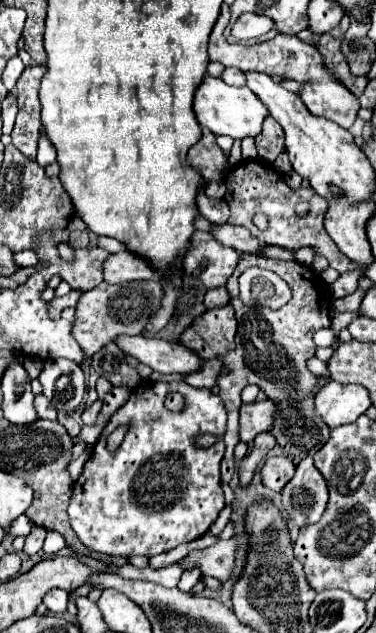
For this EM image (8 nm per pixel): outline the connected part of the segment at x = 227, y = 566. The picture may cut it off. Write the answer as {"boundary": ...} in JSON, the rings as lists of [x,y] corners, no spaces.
{"boundary":[[[220,540],[210,548],[190,552],[186,558],[182,558],[182,570],[200,568],[204,576],[218,578],[220,582],[230,578],[230,572],[234,568],[234,552],[236,552],[236,540]]]}

